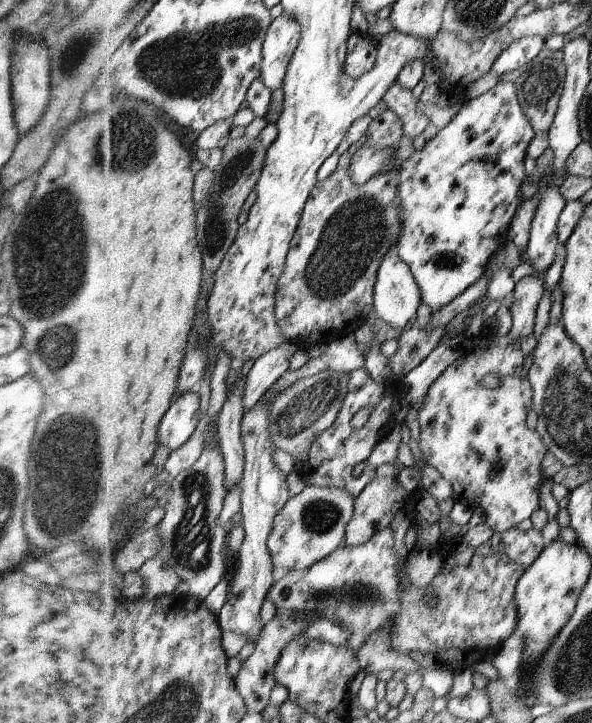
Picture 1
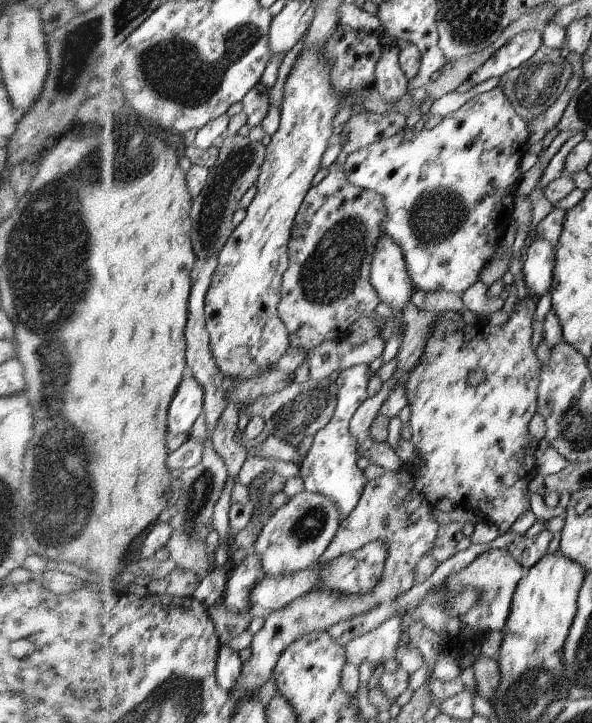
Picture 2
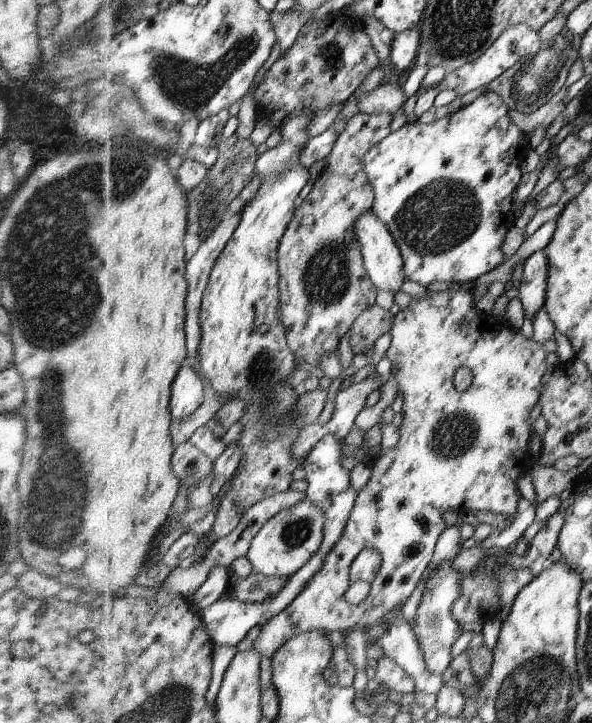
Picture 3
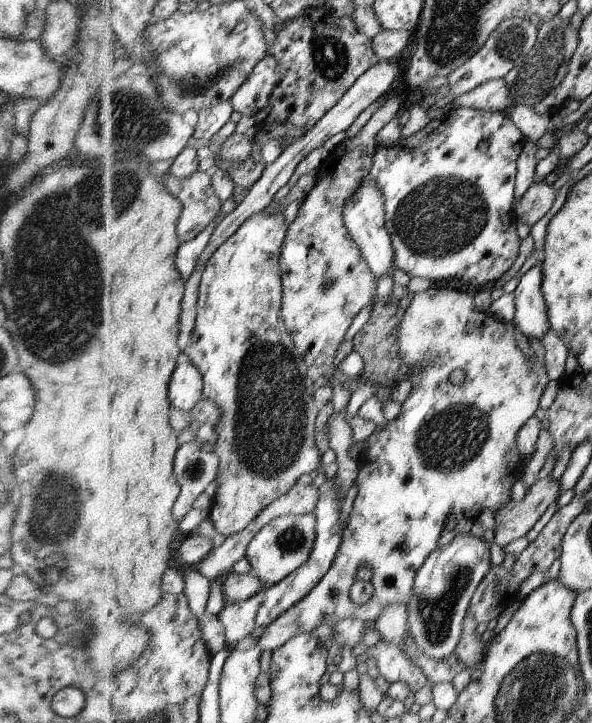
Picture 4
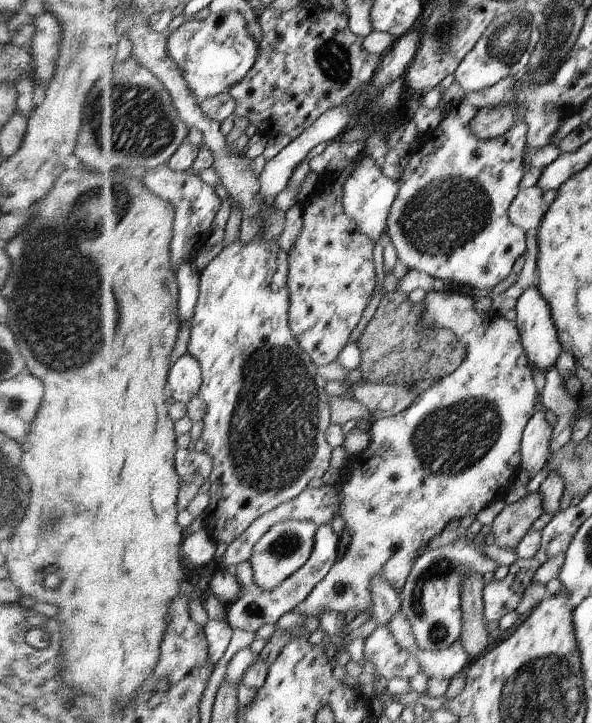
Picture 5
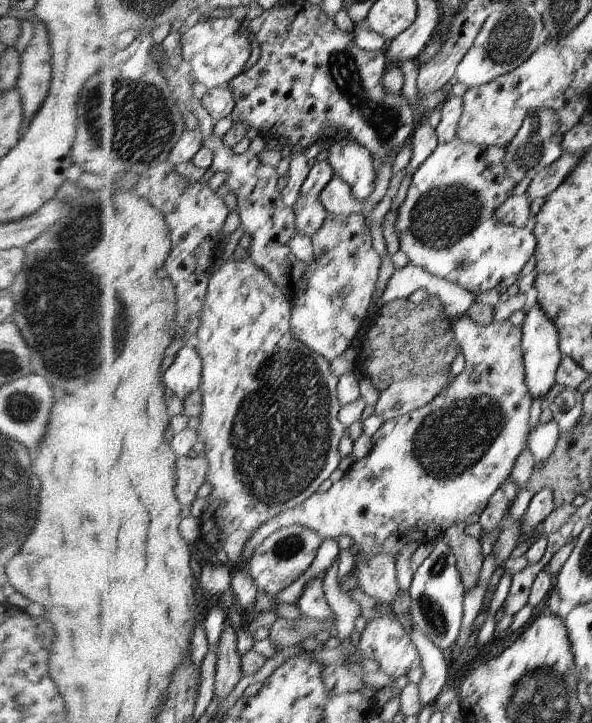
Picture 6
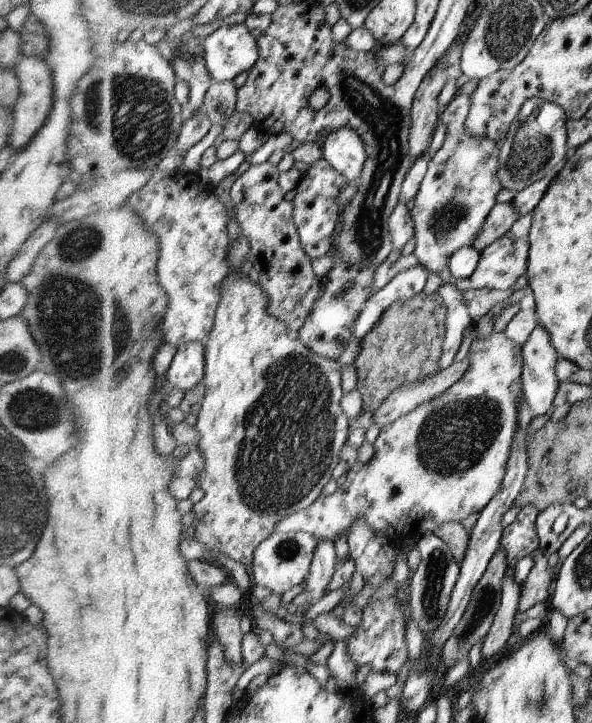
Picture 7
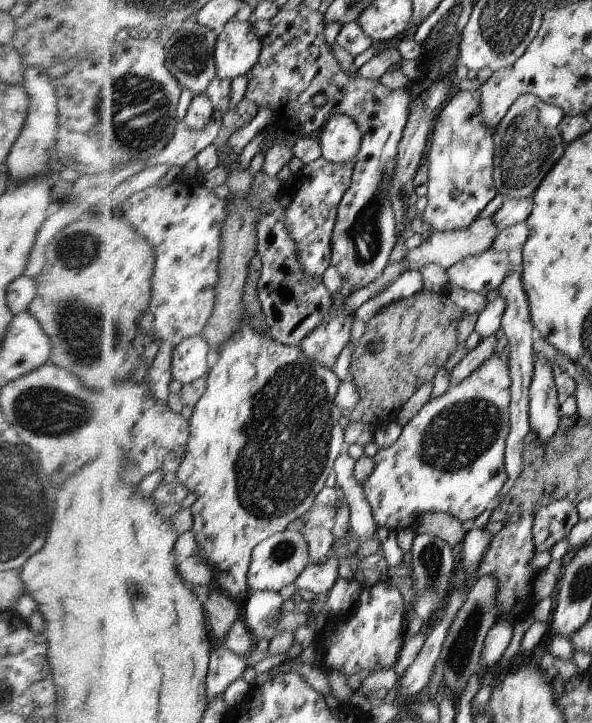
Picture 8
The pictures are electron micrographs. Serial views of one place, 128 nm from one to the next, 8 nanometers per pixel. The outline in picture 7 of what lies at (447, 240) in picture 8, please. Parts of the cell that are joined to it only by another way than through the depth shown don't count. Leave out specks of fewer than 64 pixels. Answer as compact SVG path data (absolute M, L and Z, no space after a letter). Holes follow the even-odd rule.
M511 202L498 203L493 206L493 210L488 214L485 224L480 232L480 236L473 242L474 247L480 254L495 240L498 240L505 234L509 233L512 224L520 217Z

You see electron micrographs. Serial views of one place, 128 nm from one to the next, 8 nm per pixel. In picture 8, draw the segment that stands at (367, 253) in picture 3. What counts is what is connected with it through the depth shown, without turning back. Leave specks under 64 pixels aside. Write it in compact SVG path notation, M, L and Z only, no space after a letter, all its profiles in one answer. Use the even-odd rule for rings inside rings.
M340 113L333 116L321 130L323 156L333 163L349 163L356 158L364 143L360 127L350 116Z

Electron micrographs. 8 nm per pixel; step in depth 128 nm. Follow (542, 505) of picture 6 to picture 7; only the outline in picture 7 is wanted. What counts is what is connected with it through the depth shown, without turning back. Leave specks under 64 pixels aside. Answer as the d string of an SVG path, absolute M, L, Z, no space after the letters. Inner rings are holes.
M532 505L523 506L515 520L502 533L500 547L506 553L507 568L514 572L517 562L538 550L540 538L537 534L537 518L540 511Z

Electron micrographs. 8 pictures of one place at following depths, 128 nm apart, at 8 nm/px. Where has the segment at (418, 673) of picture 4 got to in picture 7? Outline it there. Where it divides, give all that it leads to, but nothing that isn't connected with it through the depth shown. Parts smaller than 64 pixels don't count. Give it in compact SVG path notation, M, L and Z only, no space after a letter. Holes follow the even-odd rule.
M390 597L367 604L361 611L360 622L349 629L347 648L349 657L358 667L369 666L372 671L396 673L408 658L409 648L404 640L404 614L398 598Z

